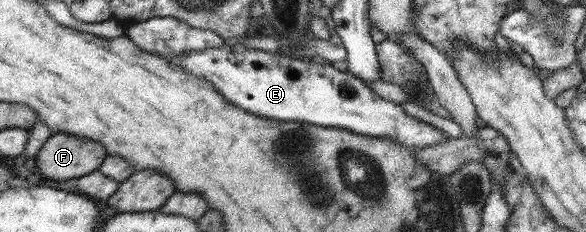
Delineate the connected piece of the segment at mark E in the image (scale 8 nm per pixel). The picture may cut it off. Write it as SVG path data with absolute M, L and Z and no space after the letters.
M222 44L211 49L183 52L166 61L208 81L222 99L255 117L307 122L372 138L388 138L415 151L449 139L438 129L407 116L400 104L379 98L360 79L320 60L294 59L284 53L272 55L258 49Z

